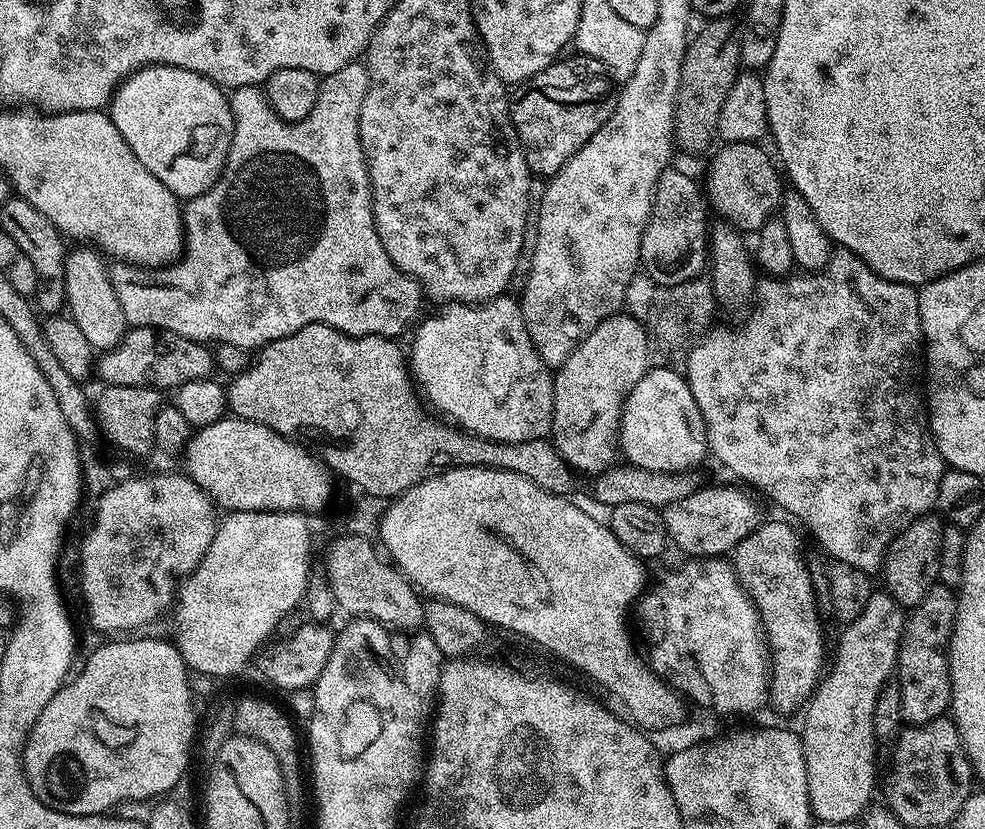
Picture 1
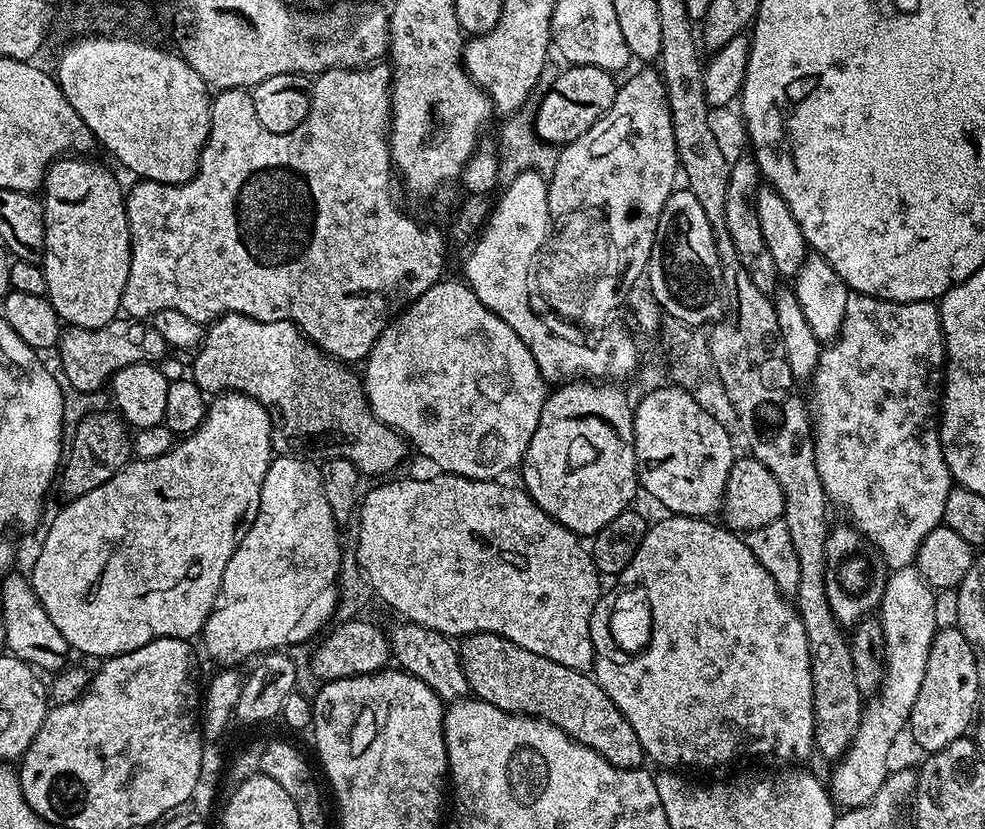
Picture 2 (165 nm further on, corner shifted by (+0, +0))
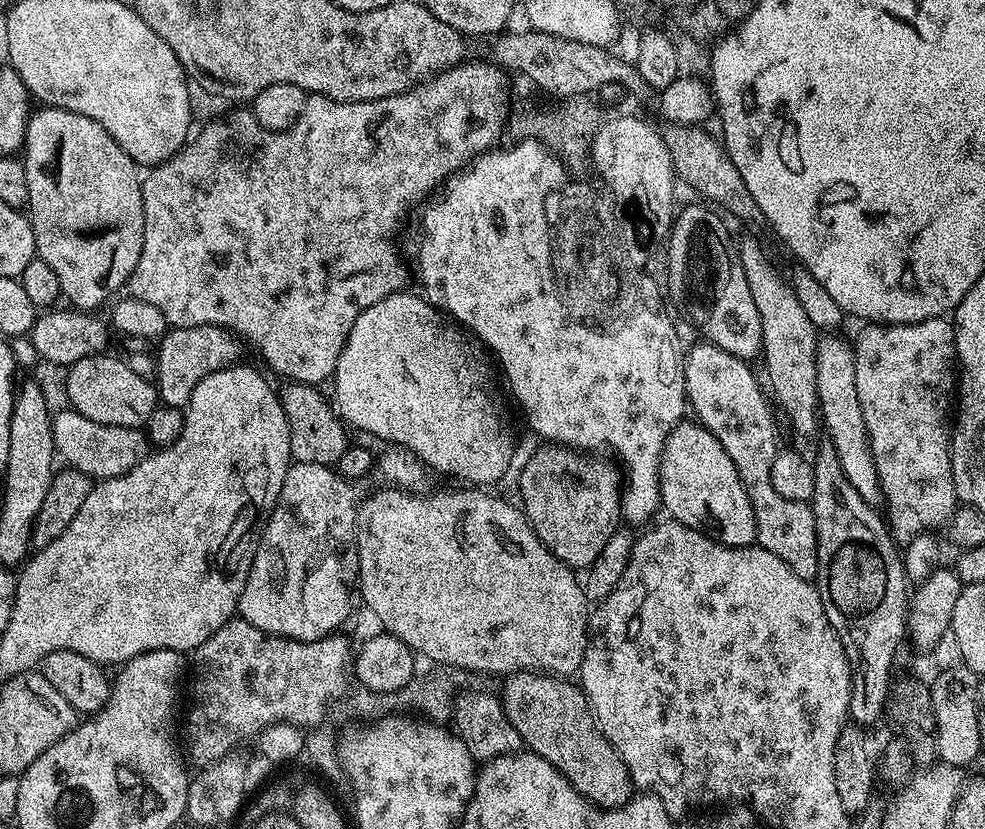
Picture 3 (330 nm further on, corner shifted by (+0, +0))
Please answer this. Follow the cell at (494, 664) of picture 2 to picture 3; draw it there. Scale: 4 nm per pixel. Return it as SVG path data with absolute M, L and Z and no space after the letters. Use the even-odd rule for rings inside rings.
M539 670L513 672L503 677L504 689L498 695L506 710L506 718L518 730L521 741L550 766L554 766L582 794L600 808L621 808L634 795L634 785L626 762L610 746L596 725L592 707L579 683Z

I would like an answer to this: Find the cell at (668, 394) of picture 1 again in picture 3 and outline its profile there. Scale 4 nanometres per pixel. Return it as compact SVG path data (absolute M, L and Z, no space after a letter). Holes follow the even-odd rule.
M681 422L668 436L664 444L664 453L660 456L660 502L663 511L669 512L671 519L687 528L698 530L702 535L717 540L719 544L741 548L747 544L756 544L756 523L754 510L750 506L750 498L738 478L738 470L734 470L734 462L730 462L730 454L722 450L722 442L710 434L699 422Z

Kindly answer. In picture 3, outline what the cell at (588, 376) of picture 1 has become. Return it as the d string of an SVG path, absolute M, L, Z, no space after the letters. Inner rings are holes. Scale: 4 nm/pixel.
M540 446L524 464L520 472L520 500L524 517L530 522L534 534L563 562L573 570L587 570L598 558L602 546L621 527L620 498L622 495L622 472L615 463L591 464L587 455L563 446Z

